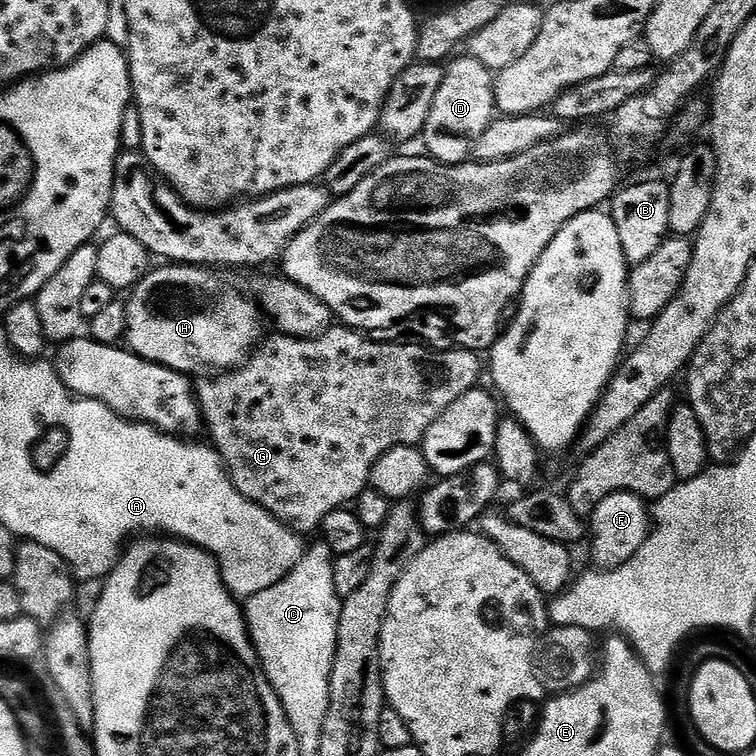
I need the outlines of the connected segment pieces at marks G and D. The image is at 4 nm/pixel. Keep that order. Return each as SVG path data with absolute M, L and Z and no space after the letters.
M333 326L327 332L313 334L311 336L286 336L283 334L269 335L253 351L252 355L245 359L244 363L231 369L221 371L219 374L212 374L209 380L196 380L194 391L196 400L200 404L200 413L204 416L204 428L211 447L224 460L224 466L228 469L228 476L234 482L234 486L250 502L262 506L275 520L280 520L288 525L294 532L307 534L321 527L326 514L334 514L334 510L351 505L364 489L369 487L372 471L382 458L390 450L398 446L419 445L424 439L426 430L462 398L462 394L472 391L481 383L480 381L480 359L475 352L465 348L450 348L437 350L432 346L425 346L423 343L416 344L391 344L388 338L373 338L371 335L356 331L355 328L347 326Z
M471 54L463 55L457 55L445 67L442 86L434 94L430 118L424 123L422 141L428 147L427 155L439 164L465 163L473 155L476 139L492 125L496 112L493 72Z

